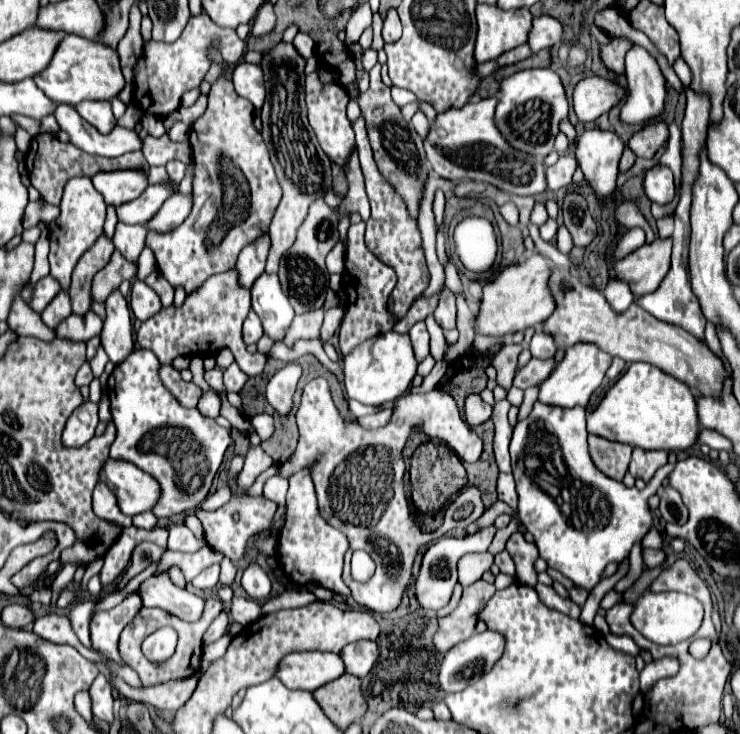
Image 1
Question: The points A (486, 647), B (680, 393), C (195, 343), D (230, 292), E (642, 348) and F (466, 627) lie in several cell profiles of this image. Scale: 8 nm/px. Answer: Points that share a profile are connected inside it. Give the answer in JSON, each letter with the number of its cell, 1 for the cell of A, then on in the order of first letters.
{"A":1,"B":2,"C":3,"D":3,"E":4,"F":5}

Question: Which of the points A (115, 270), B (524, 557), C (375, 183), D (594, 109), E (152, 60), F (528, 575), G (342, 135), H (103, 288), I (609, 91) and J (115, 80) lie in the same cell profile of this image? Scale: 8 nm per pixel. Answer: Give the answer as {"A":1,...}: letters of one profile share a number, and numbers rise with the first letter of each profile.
{"A":1,"B":2,"C":3,"D":4,"E":5,"F":2,"G":6,"H":1,"I":4,"J":7}

